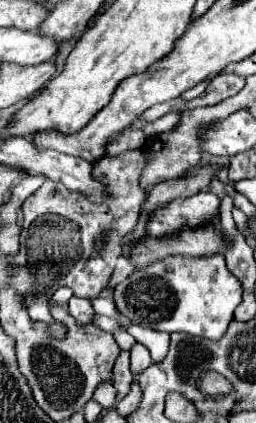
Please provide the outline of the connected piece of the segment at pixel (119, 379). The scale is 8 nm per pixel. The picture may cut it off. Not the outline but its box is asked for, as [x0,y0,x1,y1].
[113,350,133,400]

